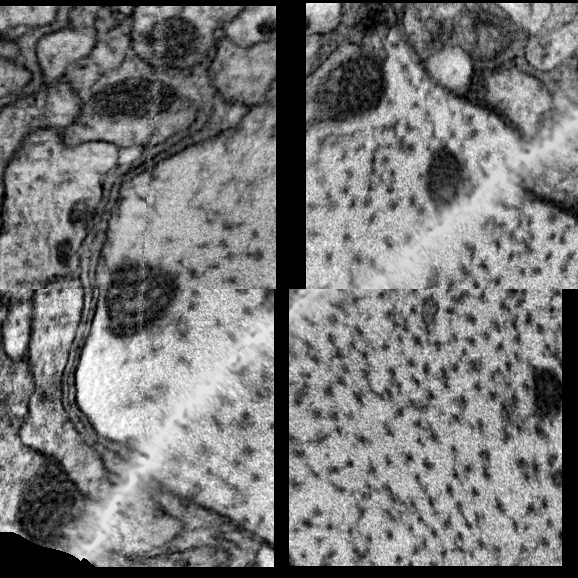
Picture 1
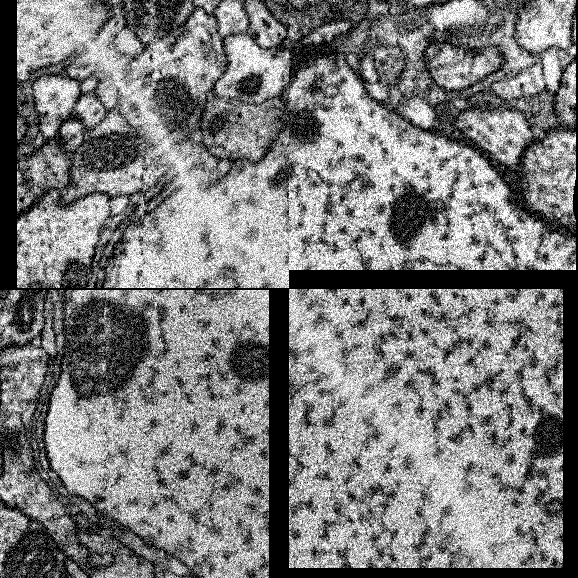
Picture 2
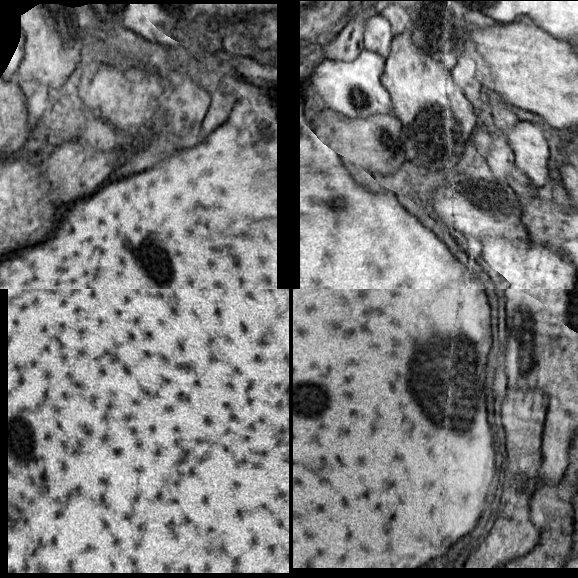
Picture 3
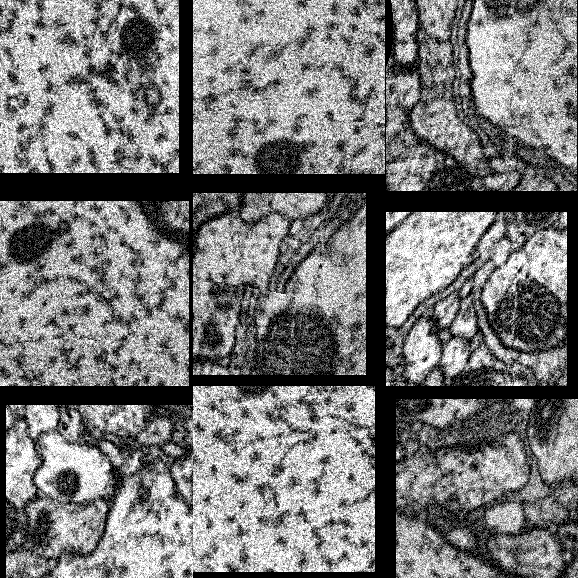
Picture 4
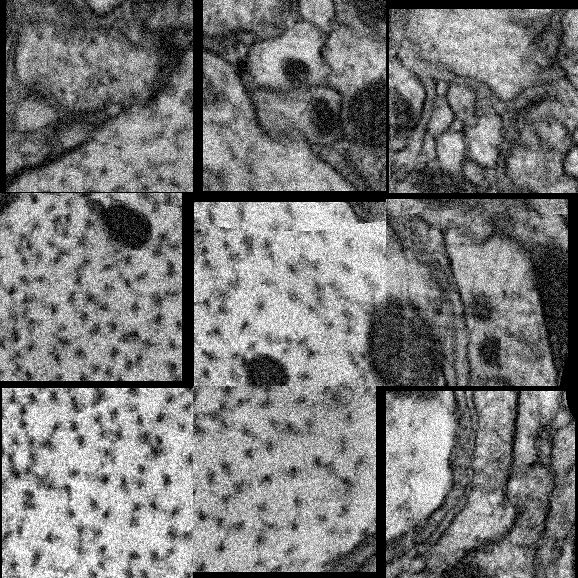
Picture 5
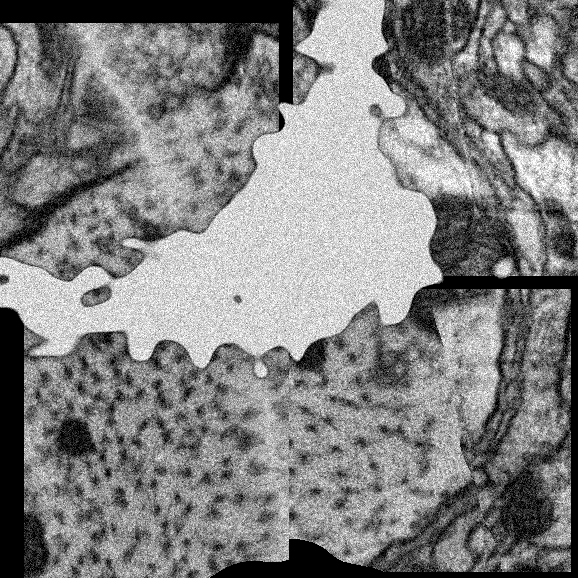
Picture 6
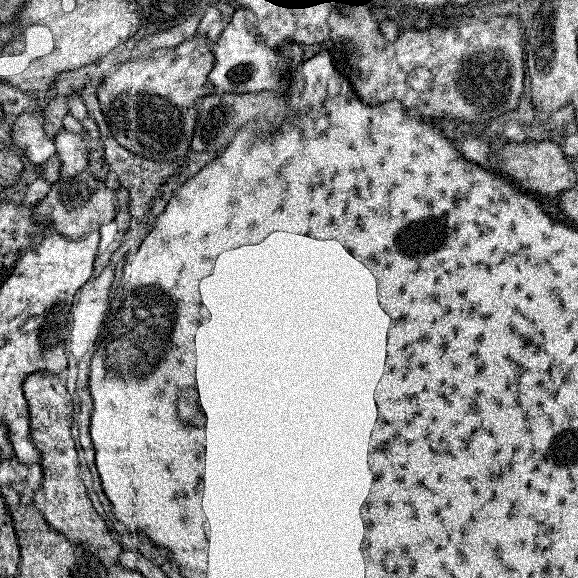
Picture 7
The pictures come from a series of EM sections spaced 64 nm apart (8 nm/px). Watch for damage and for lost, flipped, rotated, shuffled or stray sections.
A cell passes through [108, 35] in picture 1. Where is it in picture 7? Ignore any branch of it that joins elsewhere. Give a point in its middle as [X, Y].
[70, 148]

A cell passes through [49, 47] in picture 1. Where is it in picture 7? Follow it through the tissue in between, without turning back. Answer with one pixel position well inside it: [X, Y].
[28, 135]

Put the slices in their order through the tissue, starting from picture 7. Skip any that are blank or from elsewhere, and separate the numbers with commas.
7, 6, 5, 4, 3, 2, 1

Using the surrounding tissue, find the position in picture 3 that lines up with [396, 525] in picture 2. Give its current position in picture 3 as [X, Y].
[164, 556]

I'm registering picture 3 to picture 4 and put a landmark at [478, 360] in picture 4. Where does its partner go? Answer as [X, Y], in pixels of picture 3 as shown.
[482, 176]

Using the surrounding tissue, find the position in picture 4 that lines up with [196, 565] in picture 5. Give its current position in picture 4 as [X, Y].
[306, 560]

